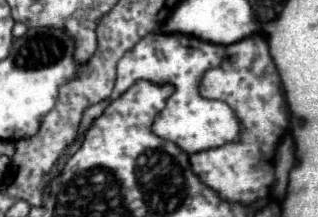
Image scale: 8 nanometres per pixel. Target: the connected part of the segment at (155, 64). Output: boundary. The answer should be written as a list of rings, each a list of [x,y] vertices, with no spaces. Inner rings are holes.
[[[148,34],[142,38],[132,50],[128,50],[120,62],[118,62],[118,76],[116,76],[116,88],[112,94],[94,106],[90,106],[84,112],[80,132],[86,132],[88,126],[92,124],[94,118],[98,118],[104,108],[122,96],[136,80],[144,78],[154,84],[164,84],[170,82],[176,86],[176,92],[168,98],[166,108],[156,116],[156,122],[152,130],[164,138],[180,146],[188,154],[196,154],[200,150],[216,148],[226,142],[238,142],[240,138],[240,120],[236,118],[234,110],[222,102],[222,100],[206,100],[199,94],[199,84],[203,74],[210,68],[220,66],[225,55],[225,47],[212,42],[204,42],[194,36],[184,36],[184,34]]]

